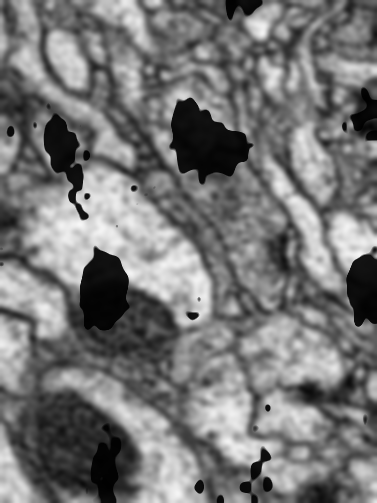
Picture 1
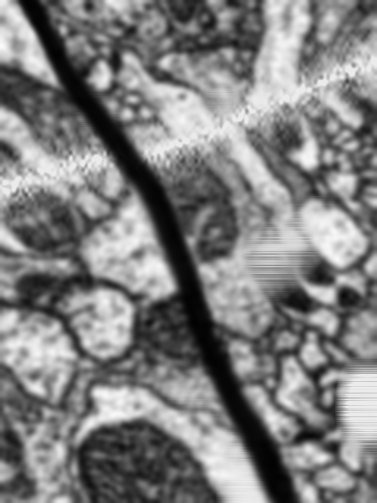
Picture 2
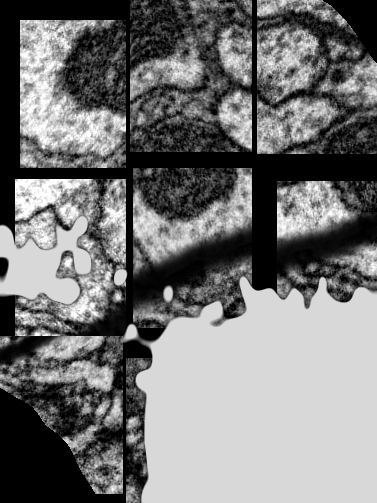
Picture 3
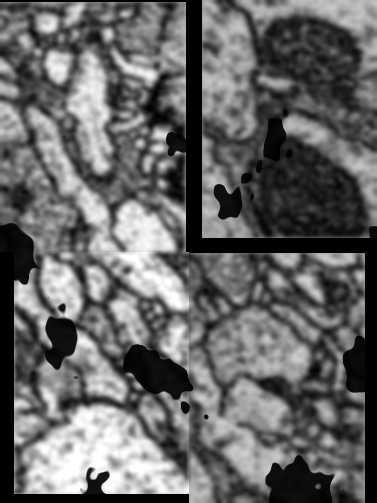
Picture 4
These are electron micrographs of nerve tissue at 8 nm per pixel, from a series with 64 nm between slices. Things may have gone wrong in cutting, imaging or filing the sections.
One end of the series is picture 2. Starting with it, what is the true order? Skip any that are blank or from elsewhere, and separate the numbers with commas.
2, 3, 4, 1

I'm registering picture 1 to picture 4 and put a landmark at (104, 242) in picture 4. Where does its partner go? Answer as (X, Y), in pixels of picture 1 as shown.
(315, 249)

